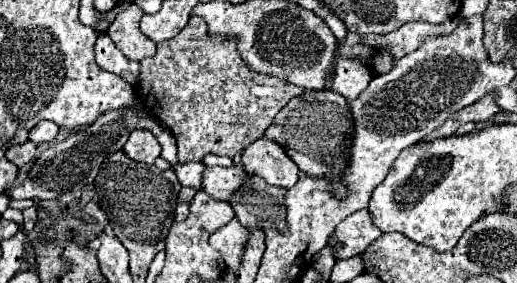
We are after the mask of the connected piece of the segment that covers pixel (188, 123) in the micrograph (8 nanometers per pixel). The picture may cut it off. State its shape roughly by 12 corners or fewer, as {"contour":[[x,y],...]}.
{"contour":[[201,17],[140,63],[138,103],[178,143],[234,157],[304,89],[248,69]]}

